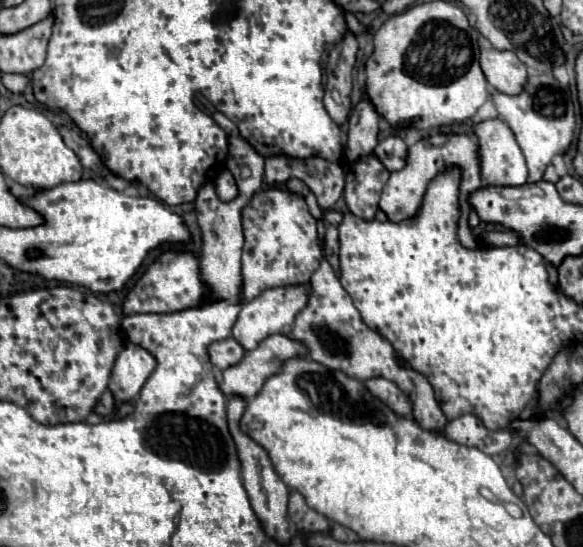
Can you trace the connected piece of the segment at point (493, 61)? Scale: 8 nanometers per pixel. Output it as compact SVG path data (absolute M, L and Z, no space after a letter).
M483 50L481 52L481 70L487 82L503 94L517 96L523 92L523 84L527 84L527 68L513 52L499 50Z

